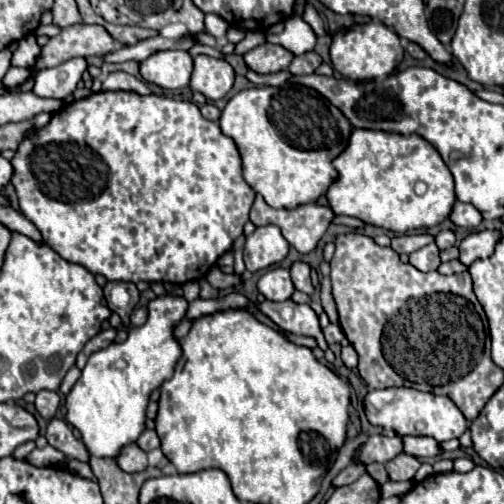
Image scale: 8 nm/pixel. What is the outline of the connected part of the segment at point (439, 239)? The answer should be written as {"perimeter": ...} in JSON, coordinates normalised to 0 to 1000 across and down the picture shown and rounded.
{"perimeter":[[[877,456],[877,460],[861,472],[861,480],[865,480],[865,488],[869,488],[873,496],[893,492],[893,488],[901,484],[901,476],[905,476],[905,468],[901,468],[901,460],[893,460],[893,456]]]}

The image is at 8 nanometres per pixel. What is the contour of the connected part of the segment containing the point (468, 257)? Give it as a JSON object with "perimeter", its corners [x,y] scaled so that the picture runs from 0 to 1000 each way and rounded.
{"perimeter":[[[956,456],[925,468],[913,480],[913,520],[933,528],[948,512],[976,508],[976,496],[992,472],[996,472],[992,456]]]}

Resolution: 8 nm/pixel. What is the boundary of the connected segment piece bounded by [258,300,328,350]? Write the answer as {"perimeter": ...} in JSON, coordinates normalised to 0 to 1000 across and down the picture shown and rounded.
{"perimeter":[[[528,595],[524,603],[512,607],[552,651],[579,659],[579,663],[595,663],[595,667],[615,667],[631,679],[631,687],[639,694],[647,694],[647,679],[631,643],[631,627],[627,619],[611,607],[611,603],[587,603],[579,595],[563,595],[563,599],[536,599]]]}

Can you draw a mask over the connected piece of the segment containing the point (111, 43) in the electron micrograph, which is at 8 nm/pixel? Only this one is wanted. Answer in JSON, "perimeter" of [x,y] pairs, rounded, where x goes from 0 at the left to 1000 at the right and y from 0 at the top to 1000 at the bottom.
{"perimeter":[[[151,48],[127,56],[115,71],[99,75],[83,95],[71,139],[115,131],[151,111],[206,111],[230,95],[230,79],[190,48]]]}

